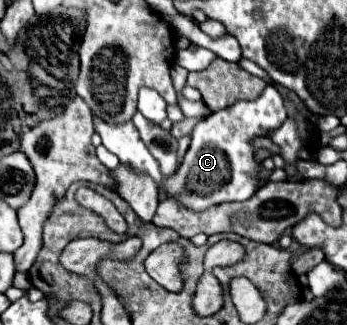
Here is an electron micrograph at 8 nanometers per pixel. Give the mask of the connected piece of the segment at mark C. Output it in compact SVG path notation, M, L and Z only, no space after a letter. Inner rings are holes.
M265 87L255 101L237 101L235 105L201 119L191 135L191 147L183 165L165 179L165 193L195 211L227 201L247 201L263 185L251 141L255 137L269 137L285 119L283 99L275 87Z

